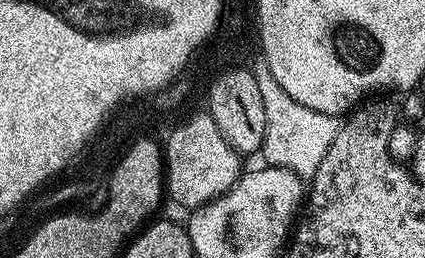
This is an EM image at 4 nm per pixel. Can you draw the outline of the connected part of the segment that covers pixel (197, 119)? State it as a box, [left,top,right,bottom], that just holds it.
[163,114,242,209]

